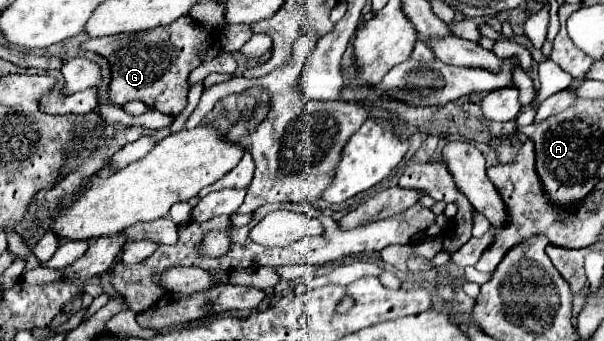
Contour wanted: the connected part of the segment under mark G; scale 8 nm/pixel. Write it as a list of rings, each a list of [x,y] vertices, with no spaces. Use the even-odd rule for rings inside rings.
[[[182,16],[168,26],[158,26],[146,32],[134,34],[114,34],[92,38],[82,46],[86,50],[106,56],[112,64],[112,82],[110,82],[110,100],[118,106],[140,100],[148,108],[154,108],[164,114],[178,116],[186,108],[188,94],[188,74],[200,64],[196,50],[208,40],[210,30],[200,24],[194,24],[190,16]]]

